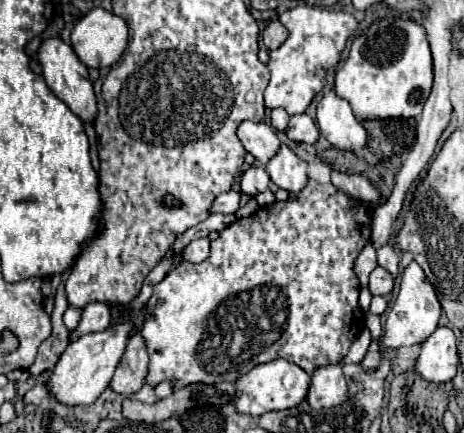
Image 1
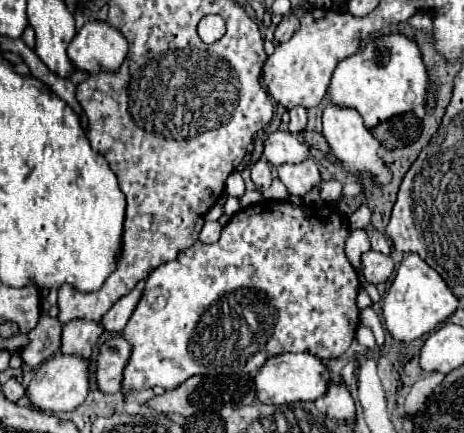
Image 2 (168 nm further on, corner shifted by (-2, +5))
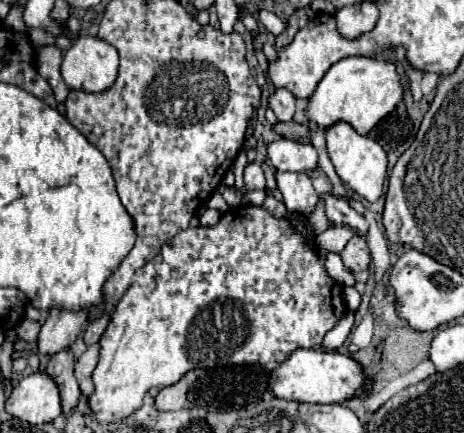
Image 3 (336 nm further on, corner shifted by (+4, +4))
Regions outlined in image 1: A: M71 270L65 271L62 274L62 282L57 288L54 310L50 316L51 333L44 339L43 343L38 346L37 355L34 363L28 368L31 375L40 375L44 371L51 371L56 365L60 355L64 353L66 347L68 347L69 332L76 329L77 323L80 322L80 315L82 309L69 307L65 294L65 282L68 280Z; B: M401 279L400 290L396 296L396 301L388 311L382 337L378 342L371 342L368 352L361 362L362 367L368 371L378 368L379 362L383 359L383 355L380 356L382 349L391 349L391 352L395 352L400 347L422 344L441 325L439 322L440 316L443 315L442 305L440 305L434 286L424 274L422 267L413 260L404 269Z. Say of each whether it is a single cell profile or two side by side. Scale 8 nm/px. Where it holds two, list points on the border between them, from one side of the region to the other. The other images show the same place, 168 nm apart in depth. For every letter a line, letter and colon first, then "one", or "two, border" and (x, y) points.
A: two, border (69, 307), (62, 314), (63, 324), (68, 332)
B: one

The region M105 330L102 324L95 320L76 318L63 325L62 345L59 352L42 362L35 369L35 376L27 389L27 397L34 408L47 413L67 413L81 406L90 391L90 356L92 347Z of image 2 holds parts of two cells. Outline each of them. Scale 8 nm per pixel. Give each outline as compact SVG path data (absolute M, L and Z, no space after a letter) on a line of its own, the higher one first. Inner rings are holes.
M85 318L70 320L63 325L62 345L59 352L90 357L92 347L95 346L104 331L99 321L86 320Z
M57 352L35 369L35 376L27 389L27 397L34 408L47 413L67 413L81 406L90 391L90 357Z

